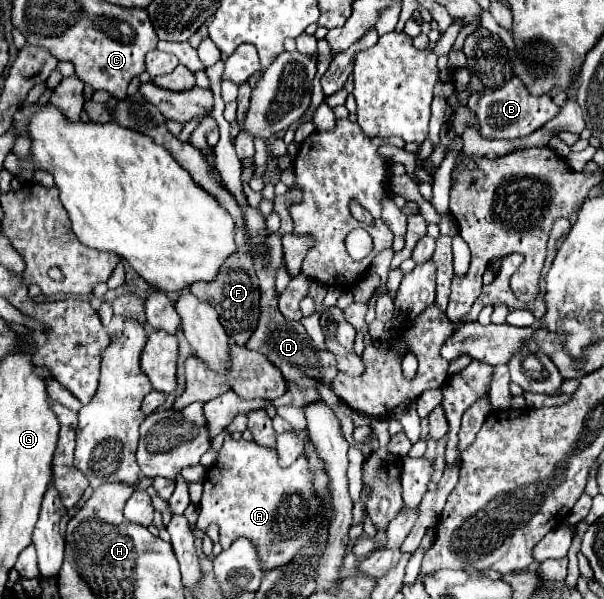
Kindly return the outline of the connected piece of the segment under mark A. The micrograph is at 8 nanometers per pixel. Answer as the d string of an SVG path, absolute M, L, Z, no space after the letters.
M225 436L219 458L207 472L203 486L197 526L205 530L207 524L215 522L223 548L229 548L237 538L249 538L257 546L263 572L289 564L311 540L317 540L319 528L327 522L323 498L313 488L307 452L283 468L277 462L275 448Z

